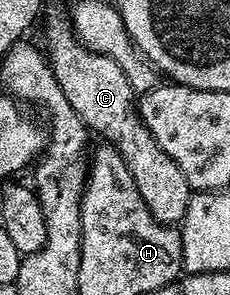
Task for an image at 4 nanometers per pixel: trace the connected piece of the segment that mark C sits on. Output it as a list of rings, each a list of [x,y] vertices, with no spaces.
[[[67,17],[55,19],[48,25],[45,53],[49,58],[53,73],[57,77],[57,85],[61,85],[61,93],[65,93],[69,105],[73,105],[73,113],[77,113],[77,117],[81,117],[88,132],[95,134],[96,131],[103,138],[100,140],[116,147],[127,166],[130,186],[137,193],[141,193],[141,201],[145,201],[149,213],[153,213],[156,221],[164,223],[167,227],[182,224],[185,211],[189,209],[189,201],[193,194],[192,187],[185,179],[177,162],[173,161],[173,158],[169,157],[164,149],[161,149],[161,145],[154,140],[153,135],[143,123],[137,106],[137,92],[133,89],[129,77],[125,77],[125,69],[121,69],[121,65],[117,65],[117,61],[113,61],[113,57],[90,51],[79,40],[79,36],[72,28],[70,18]]]

